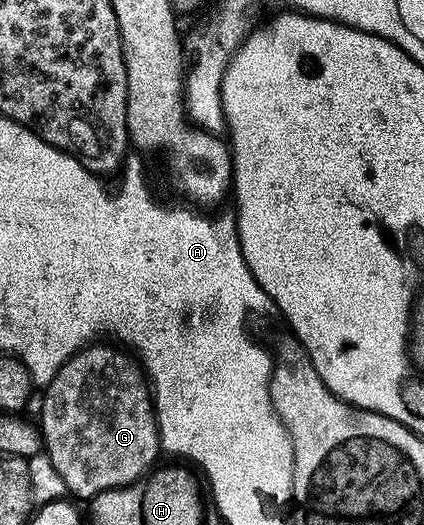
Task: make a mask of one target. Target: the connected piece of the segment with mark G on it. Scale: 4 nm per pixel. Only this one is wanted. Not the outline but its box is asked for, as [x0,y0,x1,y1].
[38,342,161,498]

